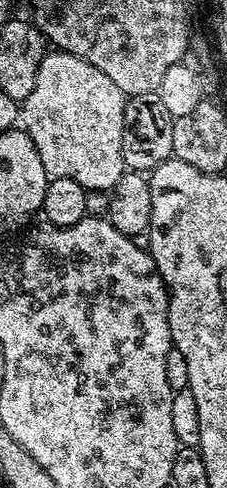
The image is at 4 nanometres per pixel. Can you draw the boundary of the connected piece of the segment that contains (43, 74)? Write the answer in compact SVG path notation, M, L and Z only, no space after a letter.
M63 52L45 53L38 68L38 80L34 92L22 103L22 126L28 131L38 156L42 156L42 168L46 168L49 179L69 178L78 180L85 190L111 191L126 172L122 156L122 124L124 123L124 104L126 95L118 88L106 72L98 72L94 64L85 58Z

